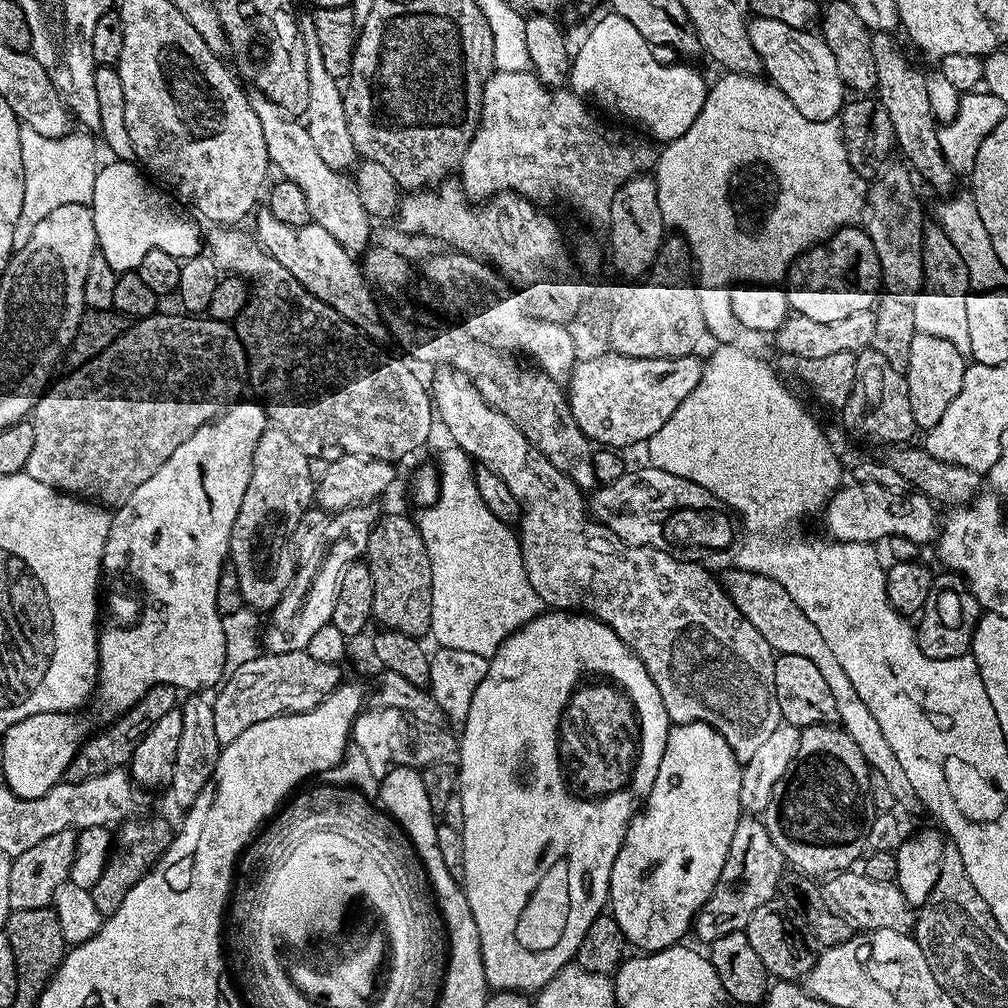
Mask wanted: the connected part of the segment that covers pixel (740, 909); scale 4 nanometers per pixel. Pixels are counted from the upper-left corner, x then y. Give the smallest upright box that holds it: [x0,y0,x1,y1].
[694,818,785,946]

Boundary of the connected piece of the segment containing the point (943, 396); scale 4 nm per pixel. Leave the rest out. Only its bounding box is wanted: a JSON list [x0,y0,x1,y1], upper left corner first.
[906,331,966,429]

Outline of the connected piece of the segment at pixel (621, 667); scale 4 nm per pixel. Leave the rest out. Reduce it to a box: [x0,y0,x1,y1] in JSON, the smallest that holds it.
[458,610,670,994]

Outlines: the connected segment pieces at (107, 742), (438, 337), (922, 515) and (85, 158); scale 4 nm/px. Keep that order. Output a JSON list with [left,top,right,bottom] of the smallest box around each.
[[66,684,178,781],[362,247,598,490],[822,482,938,546],[13,127,98,251]]

